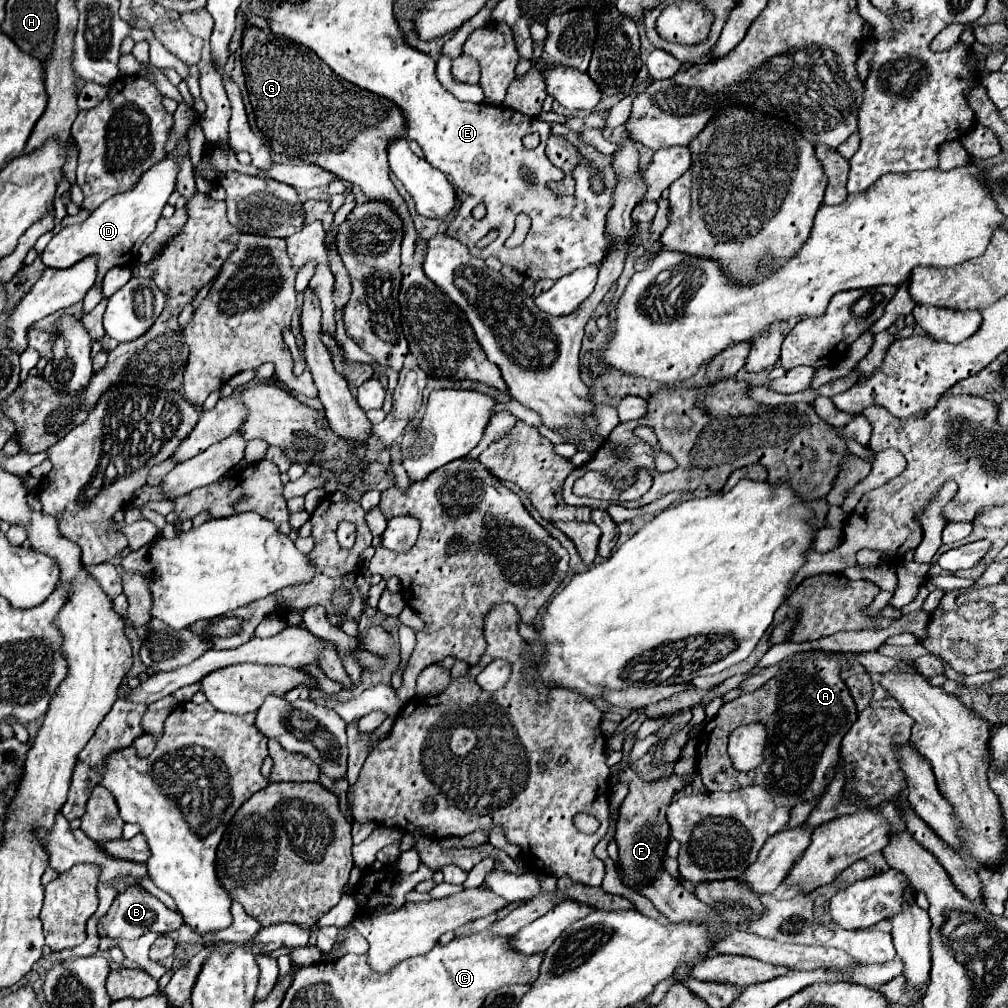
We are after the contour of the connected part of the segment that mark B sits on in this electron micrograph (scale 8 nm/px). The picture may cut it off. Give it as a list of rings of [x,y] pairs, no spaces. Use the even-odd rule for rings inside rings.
[[[131,888],[115,898],[111,904],[109,912],[99,920],[99,936],[109,936],[117,940],[135,940],[147,932],[157,932],[157,934],[167,934],[177,930],[183,924],[183,918],[179,912],[169,910],[161,900],[151,896],[149,892],[141,892],[141,888]]]

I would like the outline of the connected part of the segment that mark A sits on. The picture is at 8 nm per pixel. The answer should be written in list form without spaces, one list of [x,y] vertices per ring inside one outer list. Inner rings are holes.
[[[807,656],[803,664],[783,660],[781,674],[785,674],[785,678],[771,678],[753,694],[743,694],[723,704],[719,714],[703,726],[703,742],[697,742],[697,770],[709,792],[729,792],[759,784],[771,794],[775,806],[793,808],[799,802],[821,800],[835,776],[841,740],[857,720],[857,710],[845,682],[839,676],[841,666],[837,658],[817,656],[817,664],[813,662],[815,656]],[[753,722],[767,728],[767,742],[763,750],[765,762],[751,772],[737,772],[727,756],[729,734],[735,728]]]

